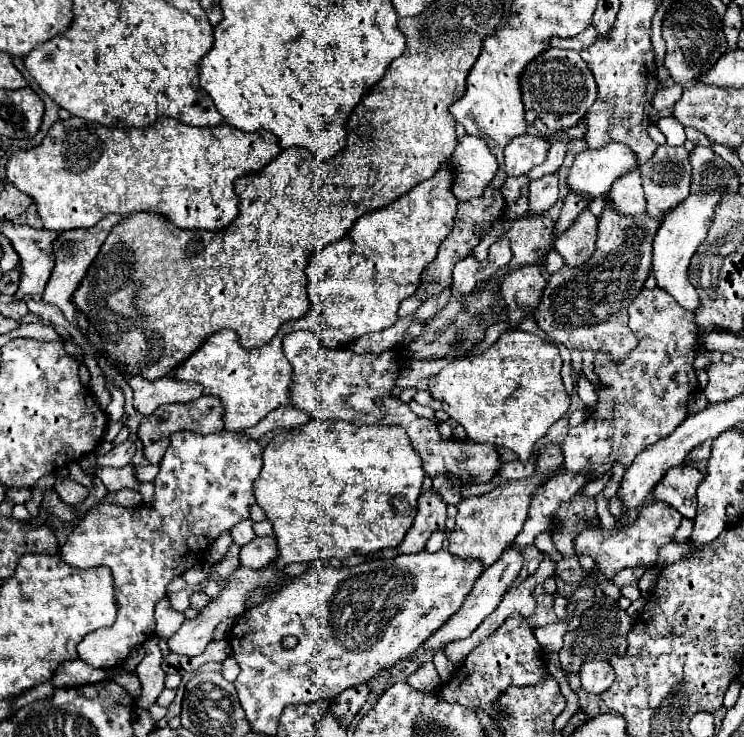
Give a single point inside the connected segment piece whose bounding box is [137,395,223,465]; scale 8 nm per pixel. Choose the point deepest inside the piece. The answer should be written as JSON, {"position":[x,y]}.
{"position":[203,415]}

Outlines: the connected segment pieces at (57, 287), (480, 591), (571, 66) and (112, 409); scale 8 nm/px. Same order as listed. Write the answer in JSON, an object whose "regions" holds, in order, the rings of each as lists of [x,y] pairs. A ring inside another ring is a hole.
{"regions":[[[[107,215],[107,217],[103,217],[93,229],[73,229],[73,231],[61,233],[59,239],[57,239],[55,245],[53,245],[55,269],[53,269],[53,273],[51,273],[51,279],[49,279],[47,289],[45,289],[45,293],[43,293],[43,299],[45,299],[47,303],[51,303],[51,305],[57,305],[57,307],[63,311],[63,315],[65,315],[73,325],[77,325],[77,321],[75,321],[77,309],[75,309],[75,305],[71,303],[71,295],[73,295],[73,291],[79,287],[79,279],[85,277],[91,261],[97,257],[97,253],[99,253],[103,241],[107,239],[107,235],[111,233],[111,229],[113,229],[117,223],[121,223],[121,221],[123,221],[123,217],[119,217],[119,215]]],[[[507,549],[507,553],[503,553],[503,557],[499,557],[499,561],[495,565],[491,565],[491,569],[485,569],[479,575],[479,579],[475,581],[475,585],[471,589],[471,595],[467,595],[467,601],[463,603],[463,607],[459,609],[459,613],[455,613],[441,629],[437,629],[435,633],[431,633],[431,637],[423,643],[423,649],[435,653],[435,651],[443,649],[445,645],[449,645],[451,641],[459,641],[459,639],[469,637],[481,625],[481,621],[499,607],[503,595],[511,587],[513,579],[519,575],[521,567],[523,567],[523,555],[519,553],[519,549]]],[[[555,47],[543,53],[543,57],[537,57],[525,69],[521,77],[521,89],[525,109],[537,111],[537,115],[551,131],[565,131],[569,127],[575,127],[597,99],[595,79],[587,69],[587,63],[581,61],[581,55],[577,51]]],[[[104,375],[103,378],[105,379],[105,385],[112,396],[112,401],[108,405],[106,409],[106,413],[110,420],[112,421],[119,421],[123,414],[124,414],[124,395],[121,388],[114,385],[109,379],[107,379]]]]}

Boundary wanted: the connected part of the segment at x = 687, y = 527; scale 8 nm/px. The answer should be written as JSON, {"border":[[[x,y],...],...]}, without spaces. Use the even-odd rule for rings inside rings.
{"border":[[[683,519],[681,525],[679,525],[679,529],[677,529],[677,533],[673,535],[673,541],[675,541],[675,543],[683,543],[683,541],[687,541],[687,539],[691,537],[691,527],[693,527],[693,521]]]}

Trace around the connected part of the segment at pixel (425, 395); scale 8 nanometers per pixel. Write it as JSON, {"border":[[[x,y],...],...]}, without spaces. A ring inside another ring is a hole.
{"border":[[[417,391],[415,395],[413,395],[413,399],[419,403],[419,405],[427,405],[427,407],[431,407],[431,409],[435,409],[435,411],[439,411],[441,409],[441,405],[439,405],[439,401],[435,401],[431,395],[429,395],[429,391]]]}

